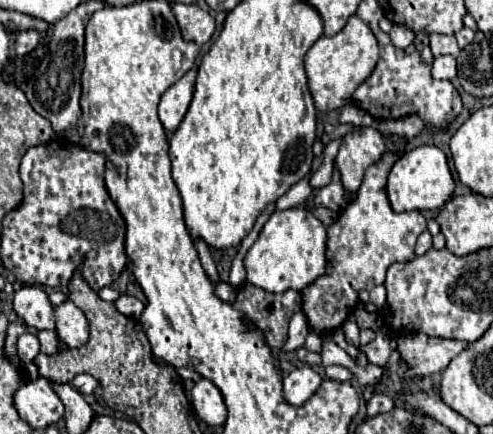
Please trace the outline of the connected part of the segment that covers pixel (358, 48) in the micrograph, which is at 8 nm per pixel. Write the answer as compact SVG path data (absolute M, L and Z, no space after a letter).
M351 16L347 20L347 26L335 36L321 36L305 54L309 90L317 110L339 110L341 106L349 104L351 94L365 78L369 78L377 60L379 60L377 38L373 36L371 28L365 26L365 22L361 22L357 16Z

